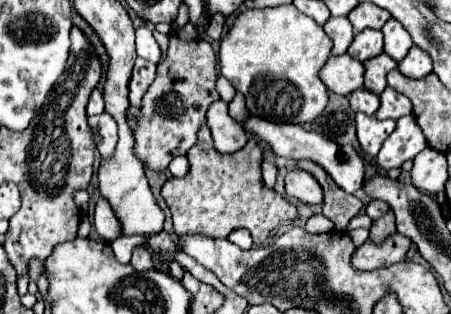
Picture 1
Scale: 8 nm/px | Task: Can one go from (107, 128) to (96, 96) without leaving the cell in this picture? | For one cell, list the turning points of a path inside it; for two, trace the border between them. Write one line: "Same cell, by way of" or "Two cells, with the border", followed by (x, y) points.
Two cells, with the border (88, 116), (98, 115), (104, 112)

